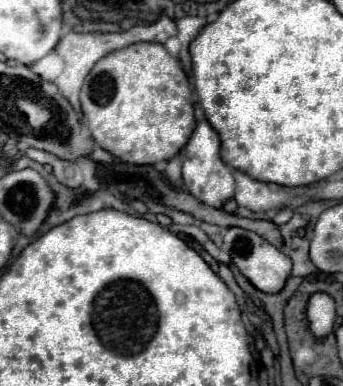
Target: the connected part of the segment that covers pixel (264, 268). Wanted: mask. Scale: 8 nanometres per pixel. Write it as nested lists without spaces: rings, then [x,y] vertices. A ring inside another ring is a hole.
[[[229,227],[223,235],[223,243],[225,243],[225,251],[233,259],[233,265],[241,271],[243,277],[249,279],[253,287],[257,287],[263,293],[279,293],[285,287],[285,281],[291,273],[291,259],[283,251],[269,245],[257,233],[249,233],[239,227]]]

